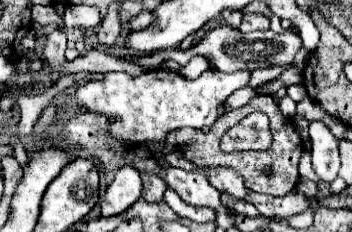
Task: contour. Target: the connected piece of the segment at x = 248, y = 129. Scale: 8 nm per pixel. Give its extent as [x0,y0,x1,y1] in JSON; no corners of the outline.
[221,114,271,152]

